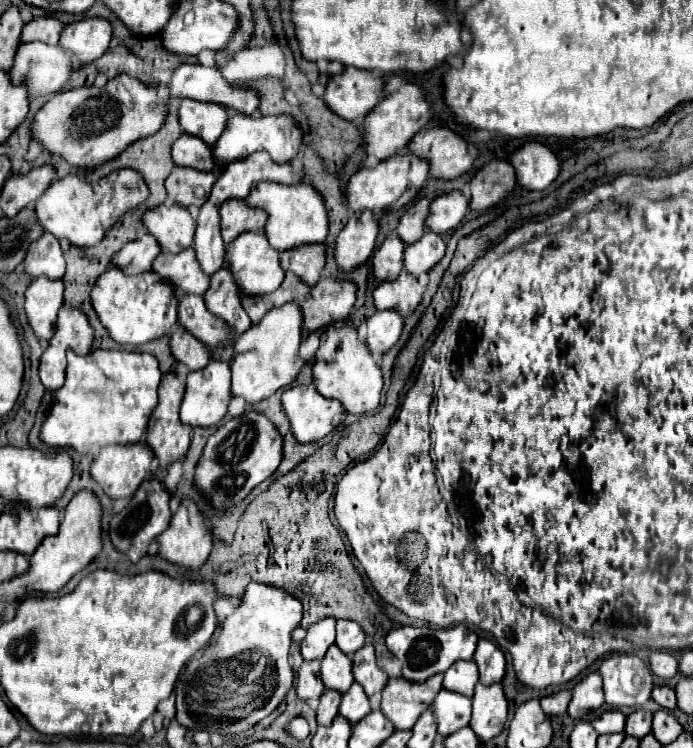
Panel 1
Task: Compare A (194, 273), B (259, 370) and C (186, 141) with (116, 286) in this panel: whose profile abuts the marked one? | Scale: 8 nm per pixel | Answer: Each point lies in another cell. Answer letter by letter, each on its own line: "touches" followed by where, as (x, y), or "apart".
A: touches (164, 280)
B: apart
C: apart

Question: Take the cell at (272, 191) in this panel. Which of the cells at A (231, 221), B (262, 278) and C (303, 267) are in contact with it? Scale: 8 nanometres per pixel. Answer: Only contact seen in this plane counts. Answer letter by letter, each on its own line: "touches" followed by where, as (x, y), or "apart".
A: touches (258, 209)
B: touches (270, 245)
C: touches (301, 245)

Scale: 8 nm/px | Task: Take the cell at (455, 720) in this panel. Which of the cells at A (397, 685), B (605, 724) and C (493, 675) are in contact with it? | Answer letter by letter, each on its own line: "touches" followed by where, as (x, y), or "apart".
A: touches (434, 698)
B: apart
C: apart

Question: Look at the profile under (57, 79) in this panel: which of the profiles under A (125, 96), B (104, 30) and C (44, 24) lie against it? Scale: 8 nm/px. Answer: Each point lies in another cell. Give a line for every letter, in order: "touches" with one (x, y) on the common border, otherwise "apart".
A: touches (59, 91)
B: touches (67, 51)
C: touches (41, 42)

